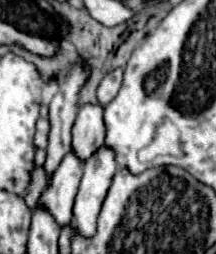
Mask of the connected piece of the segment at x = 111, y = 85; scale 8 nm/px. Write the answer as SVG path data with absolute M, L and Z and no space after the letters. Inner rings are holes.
M115 69L105 75L105 79L101 81L101 85L97 89L97 99L101 105L107 105L117 95L121 81L123 81L123 69Z

